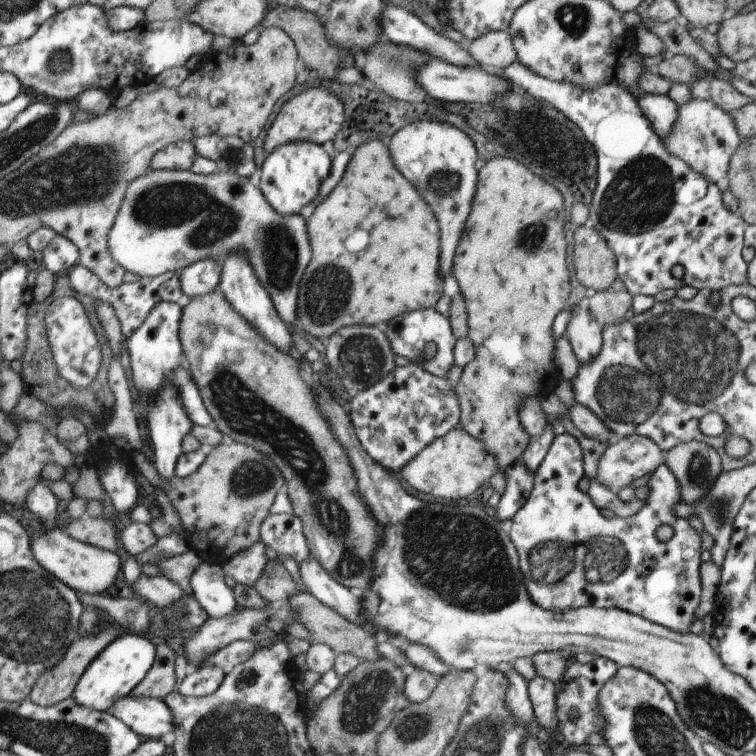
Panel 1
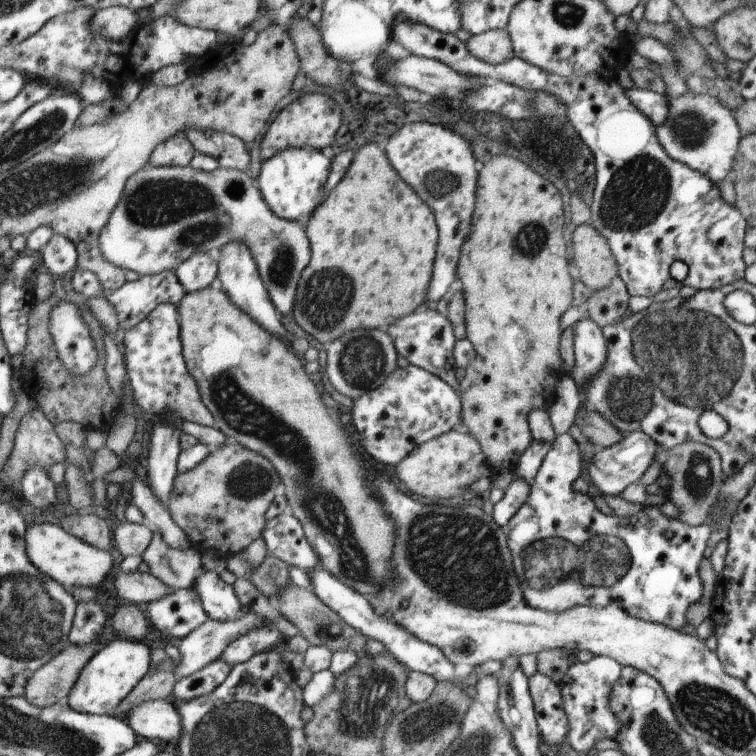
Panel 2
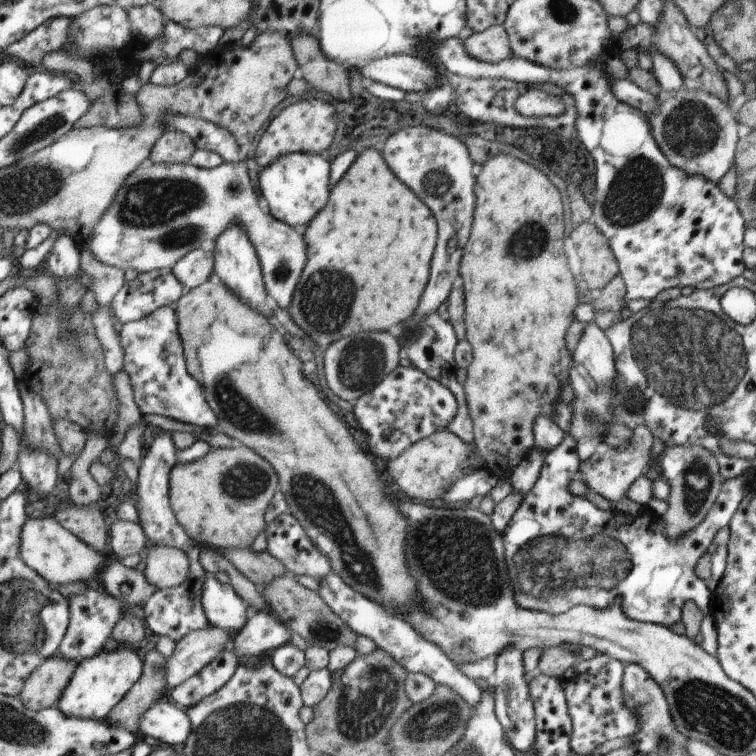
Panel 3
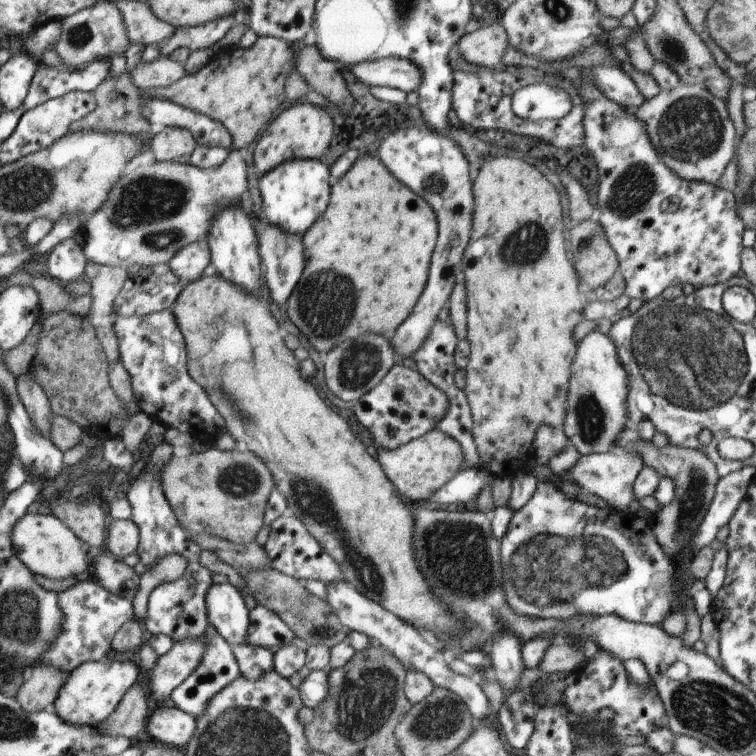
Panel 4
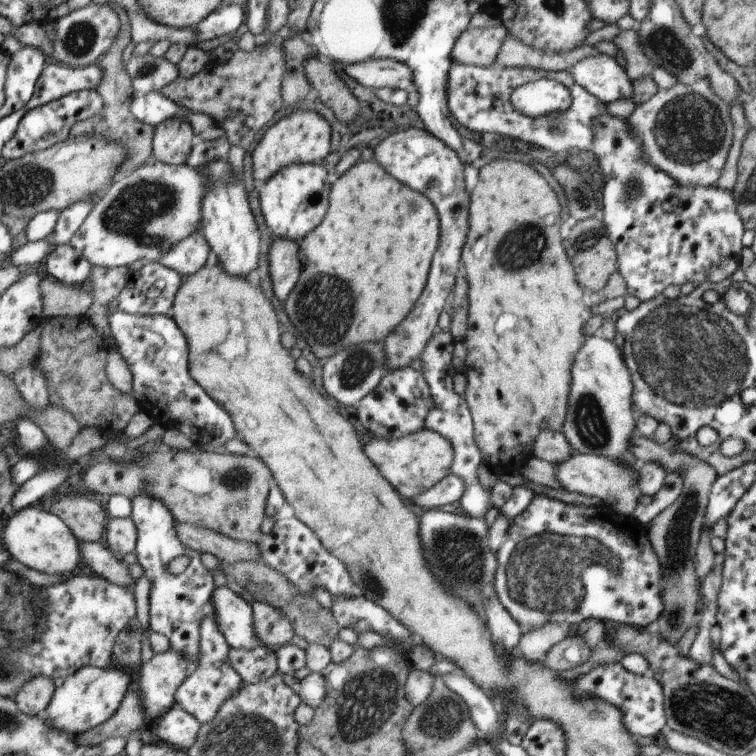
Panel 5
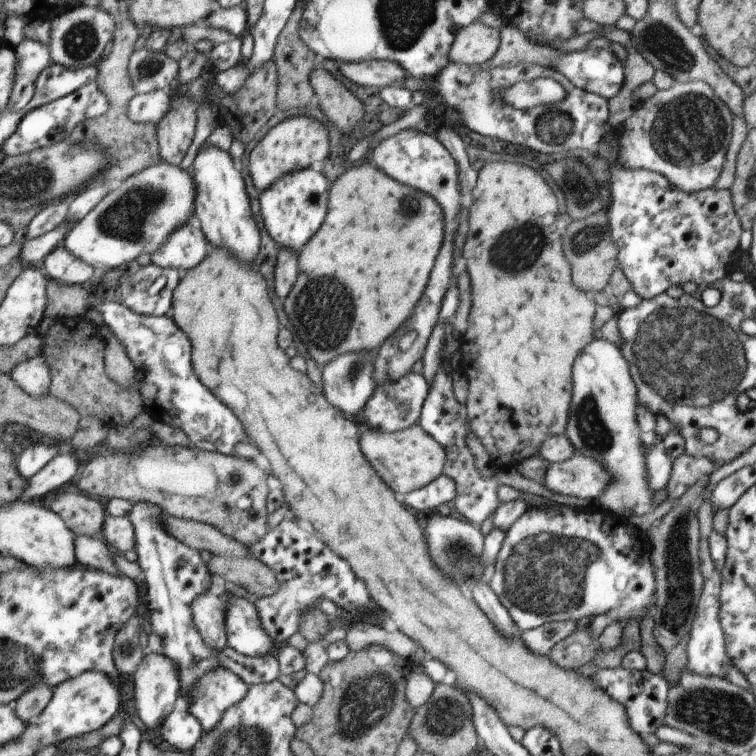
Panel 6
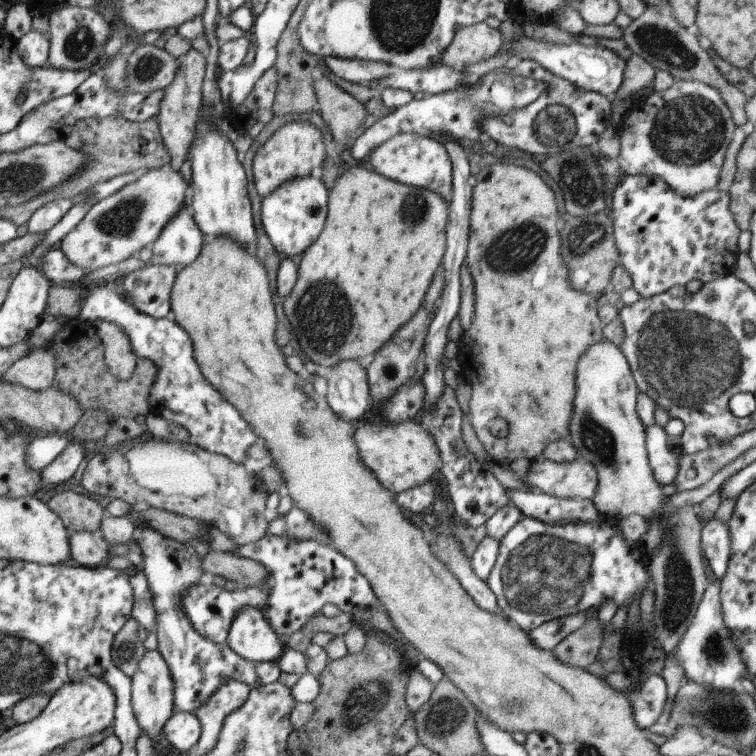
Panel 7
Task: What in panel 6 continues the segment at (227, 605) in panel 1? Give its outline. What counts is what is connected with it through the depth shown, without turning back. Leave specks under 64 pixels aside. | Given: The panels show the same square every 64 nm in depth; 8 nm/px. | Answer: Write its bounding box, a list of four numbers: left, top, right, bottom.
[225,594,278,657]

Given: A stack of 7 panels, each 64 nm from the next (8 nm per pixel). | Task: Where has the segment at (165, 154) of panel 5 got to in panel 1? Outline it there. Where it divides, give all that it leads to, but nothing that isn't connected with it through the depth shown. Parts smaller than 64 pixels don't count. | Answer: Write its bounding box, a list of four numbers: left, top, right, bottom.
[151,141,198,170]

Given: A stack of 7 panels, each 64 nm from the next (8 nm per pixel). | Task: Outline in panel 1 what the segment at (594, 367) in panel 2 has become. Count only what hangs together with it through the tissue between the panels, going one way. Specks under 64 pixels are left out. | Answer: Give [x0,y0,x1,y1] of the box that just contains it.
[564,305,603,365]

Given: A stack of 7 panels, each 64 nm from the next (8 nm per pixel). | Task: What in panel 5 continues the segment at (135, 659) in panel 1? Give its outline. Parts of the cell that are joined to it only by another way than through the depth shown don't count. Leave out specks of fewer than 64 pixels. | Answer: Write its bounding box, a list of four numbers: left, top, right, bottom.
[45,665,133,734]

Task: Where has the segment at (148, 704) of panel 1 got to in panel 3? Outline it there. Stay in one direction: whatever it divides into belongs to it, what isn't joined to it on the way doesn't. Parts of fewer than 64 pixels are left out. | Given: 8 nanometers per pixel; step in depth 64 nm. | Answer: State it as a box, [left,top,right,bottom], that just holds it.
[138,697,192,748]

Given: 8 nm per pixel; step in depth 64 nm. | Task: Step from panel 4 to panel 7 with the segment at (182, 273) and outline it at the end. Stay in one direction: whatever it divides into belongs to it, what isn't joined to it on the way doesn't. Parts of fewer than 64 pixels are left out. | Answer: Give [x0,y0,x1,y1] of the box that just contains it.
[151,203,202,270]

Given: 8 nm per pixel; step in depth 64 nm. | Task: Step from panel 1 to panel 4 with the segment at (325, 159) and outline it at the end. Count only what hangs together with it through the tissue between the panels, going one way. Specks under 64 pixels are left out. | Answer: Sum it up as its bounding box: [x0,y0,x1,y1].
[259,159,330,236]

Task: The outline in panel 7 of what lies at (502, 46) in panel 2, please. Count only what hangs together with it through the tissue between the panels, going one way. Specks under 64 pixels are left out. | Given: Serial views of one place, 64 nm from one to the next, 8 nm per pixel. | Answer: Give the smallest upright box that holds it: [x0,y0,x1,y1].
[443,21,503,69]

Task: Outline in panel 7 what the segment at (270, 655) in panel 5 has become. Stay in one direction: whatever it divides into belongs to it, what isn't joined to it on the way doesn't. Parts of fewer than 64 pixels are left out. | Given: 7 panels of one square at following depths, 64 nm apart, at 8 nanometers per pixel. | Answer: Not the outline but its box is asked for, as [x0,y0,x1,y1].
[135,527,281,714]

